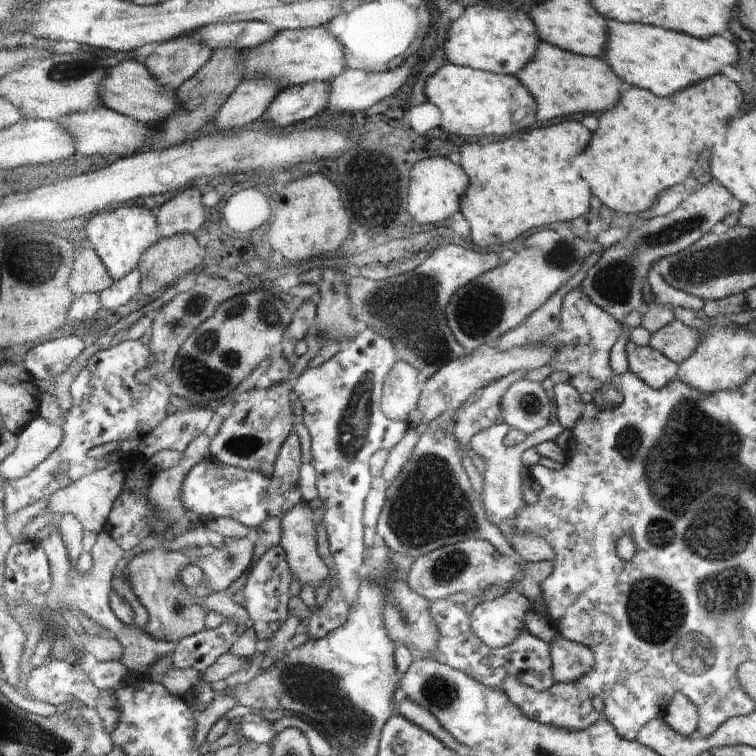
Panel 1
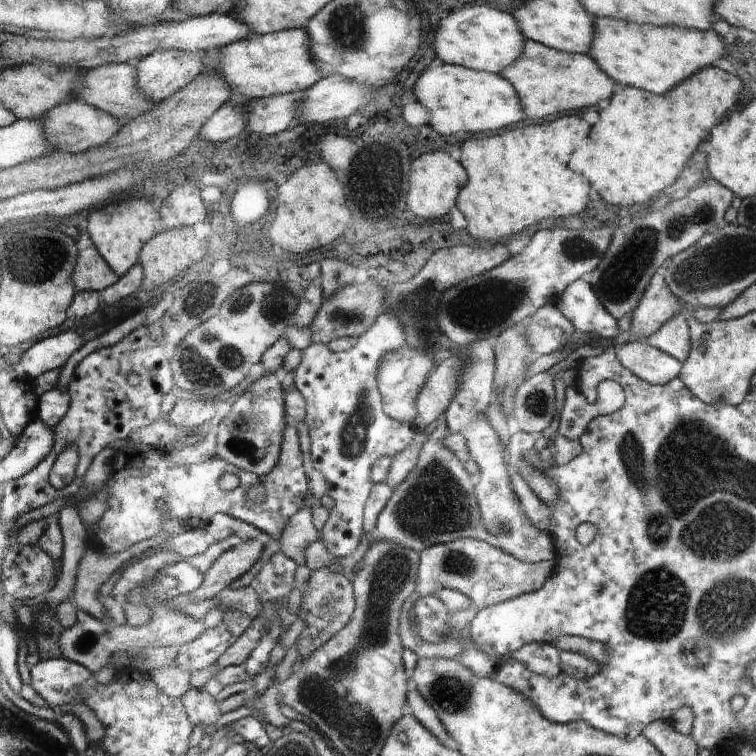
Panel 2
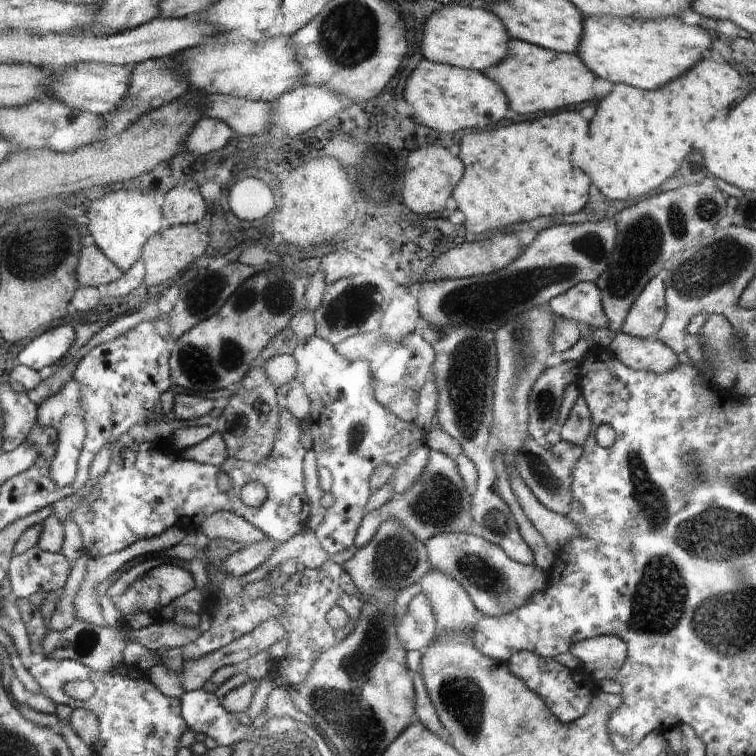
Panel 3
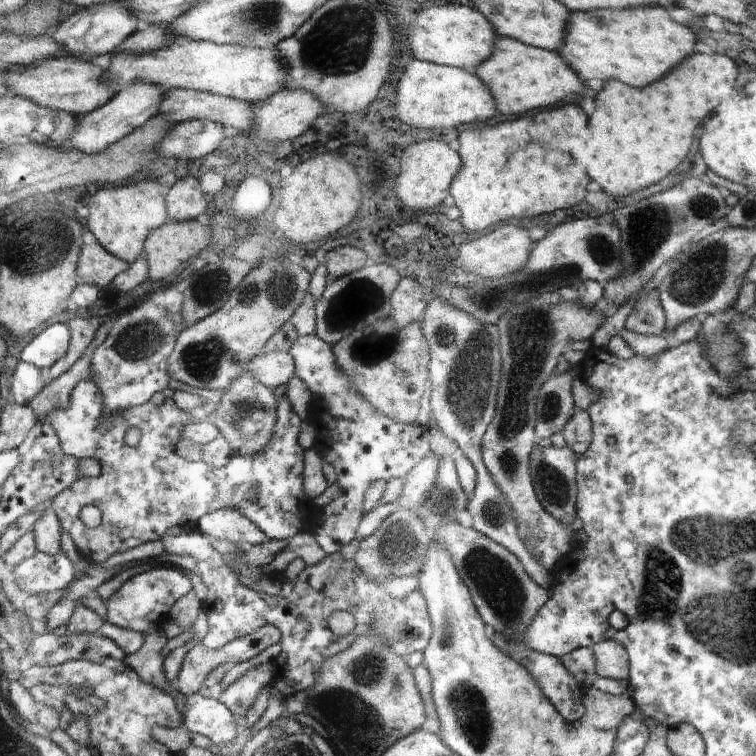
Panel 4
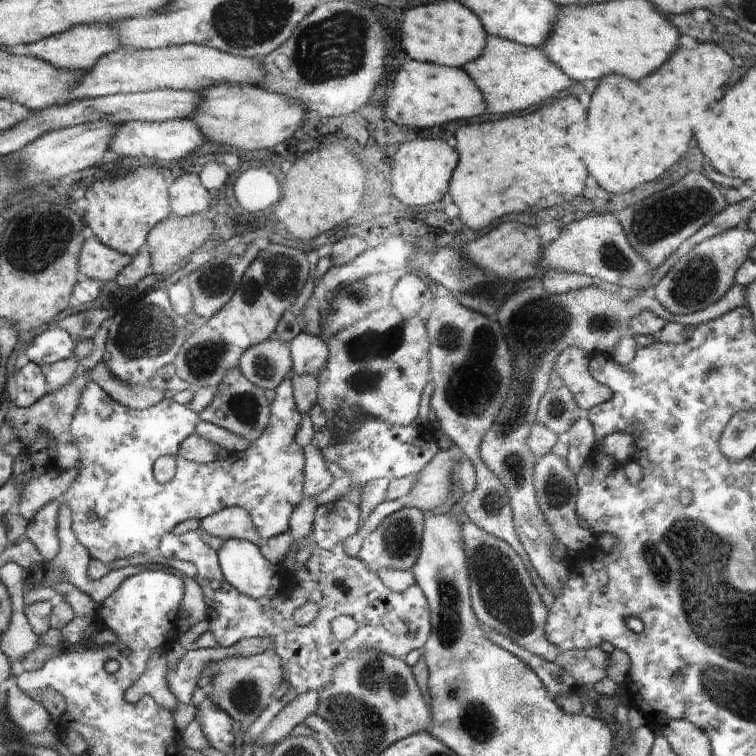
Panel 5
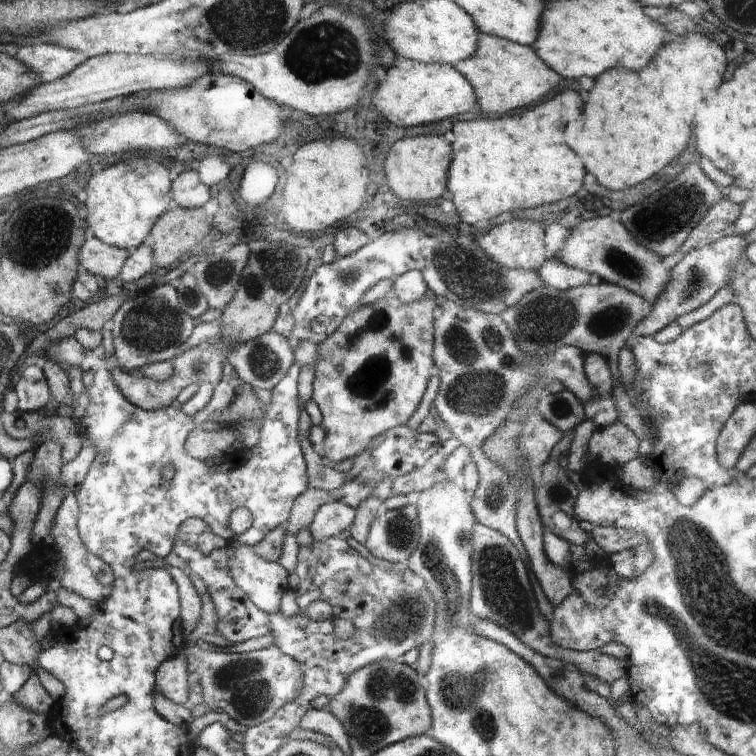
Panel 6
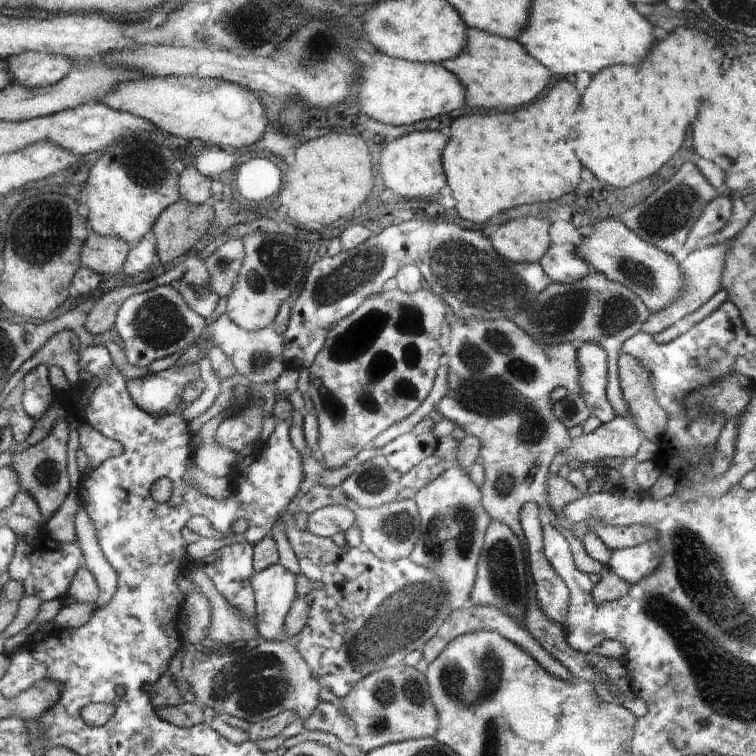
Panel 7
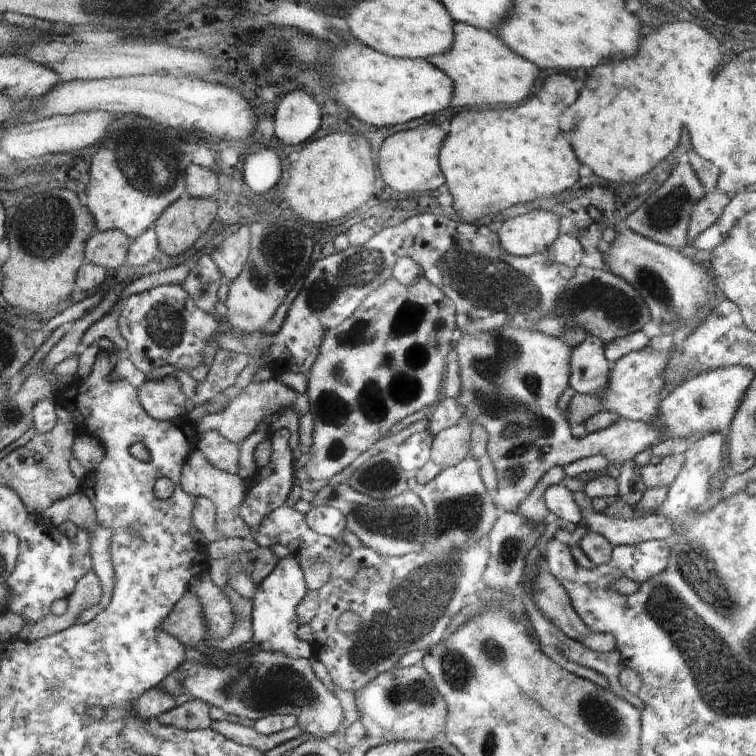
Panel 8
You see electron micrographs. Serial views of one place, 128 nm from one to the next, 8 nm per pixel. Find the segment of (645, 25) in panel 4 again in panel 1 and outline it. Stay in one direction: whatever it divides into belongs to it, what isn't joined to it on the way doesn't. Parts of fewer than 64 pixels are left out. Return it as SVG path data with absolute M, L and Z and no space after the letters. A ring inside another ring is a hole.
M608 21L609 42L603 57L605 61L624 80L625 86L650 90L659 97L680 93L696 82L720 74L726 66L735 66L740 60L737 43L719 34L702 39L642 23Z

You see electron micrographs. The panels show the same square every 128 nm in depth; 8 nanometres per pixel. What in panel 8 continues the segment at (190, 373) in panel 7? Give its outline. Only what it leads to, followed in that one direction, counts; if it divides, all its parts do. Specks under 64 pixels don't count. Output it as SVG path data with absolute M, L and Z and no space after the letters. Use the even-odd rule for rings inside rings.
M183 263L178 266L172 266L172 268L162 270L162 272L158 272L158 274L150 274L150 276L144 275L143 277L134 280L134 282L130 282L130 284L124 288L124 292L120 294L120 300L118 300L118 304L114 306L114 310L112 310L110 314L106 314L102 320L98 320L96 324L92 324L92 326L86 330L86 338L83 338L81 353L76 353L72 356L72 358L68 358L66 362L62 362L60 366L56 367L54 373L58 374L58 376L77 376L78 378L85 380L92 370L97 354L101 351L98 344L95 342L99 338L108 338L108 340L112 341L114 346L116 346L116 349L118 349L121 353L118 364L116 364L116 367L110 374L109 380L111 382L125 378L131 385L139 386L138 390L141 391L142 406L154 419L158 419L159 421L174 420L174 418L180 418L180 416L187 415L188 413L184 408L186 396L184 396L184 393L182 392L178 374L166 374L159 382L149 381L144 384L146 373L138 370L138 368L132 364L132 361L126 355L128 344L126 344L126 340L124 340L124 337L120 332L118 316L120 316L120 312L122 312L124 300L126 300L130 294L138 294L138 292L150 290L150 288L160 286L160 284L182 286L182 284L184 284L184 280L186 280L186 276L188 276L188 273L189 268Z

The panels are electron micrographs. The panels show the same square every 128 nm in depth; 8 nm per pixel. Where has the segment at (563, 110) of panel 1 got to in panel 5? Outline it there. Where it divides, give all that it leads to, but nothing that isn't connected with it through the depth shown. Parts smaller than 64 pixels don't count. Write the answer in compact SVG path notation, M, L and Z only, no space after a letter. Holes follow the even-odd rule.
M488 35L484 52L463 66L480 87L490 114L512 114L540 106L542 102L556 98L562 90L574 84L569 77L541 49L524 46L519 42L499 36Z

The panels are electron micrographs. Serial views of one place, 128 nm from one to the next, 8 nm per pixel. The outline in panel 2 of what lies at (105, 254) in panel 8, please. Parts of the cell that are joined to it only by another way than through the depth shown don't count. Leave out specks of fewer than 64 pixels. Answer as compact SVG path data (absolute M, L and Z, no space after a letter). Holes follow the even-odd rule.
M90 246L82 252L78 270L74 273L74 282L79 291L94 291L101 293L109 286L116 285L120 276L106 262L95 246Z

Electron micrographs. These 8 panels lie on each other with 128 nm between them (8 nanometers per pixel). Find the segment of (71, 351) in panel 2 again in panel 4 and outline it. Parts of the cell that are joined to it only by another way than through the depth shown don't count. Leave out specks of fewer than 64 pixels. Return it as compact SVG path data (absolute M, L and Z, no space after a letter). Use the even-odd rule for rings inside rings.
M52 324L24 350L22 358L30 364L22 362L12 382L12 392L18 402L30 402L46 388L46 380L40 368L52 368L58 360L62 360L68 354L70 340L72 332L68 324Z

